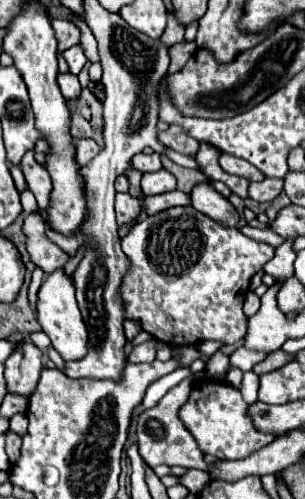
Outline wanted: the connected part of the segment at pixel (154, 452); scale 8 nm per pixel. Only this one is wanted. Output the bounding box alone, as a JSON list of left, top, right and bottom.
[136,377,210,471]

